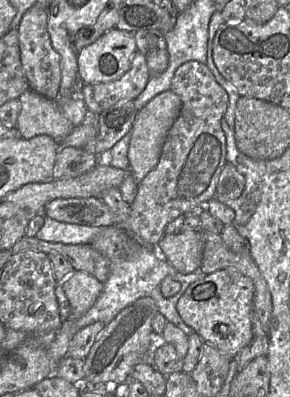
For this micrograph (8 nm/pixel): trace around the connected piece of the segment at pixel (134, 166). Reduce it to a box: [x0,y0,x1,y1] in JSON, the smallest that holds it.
[129,91,181,184]

